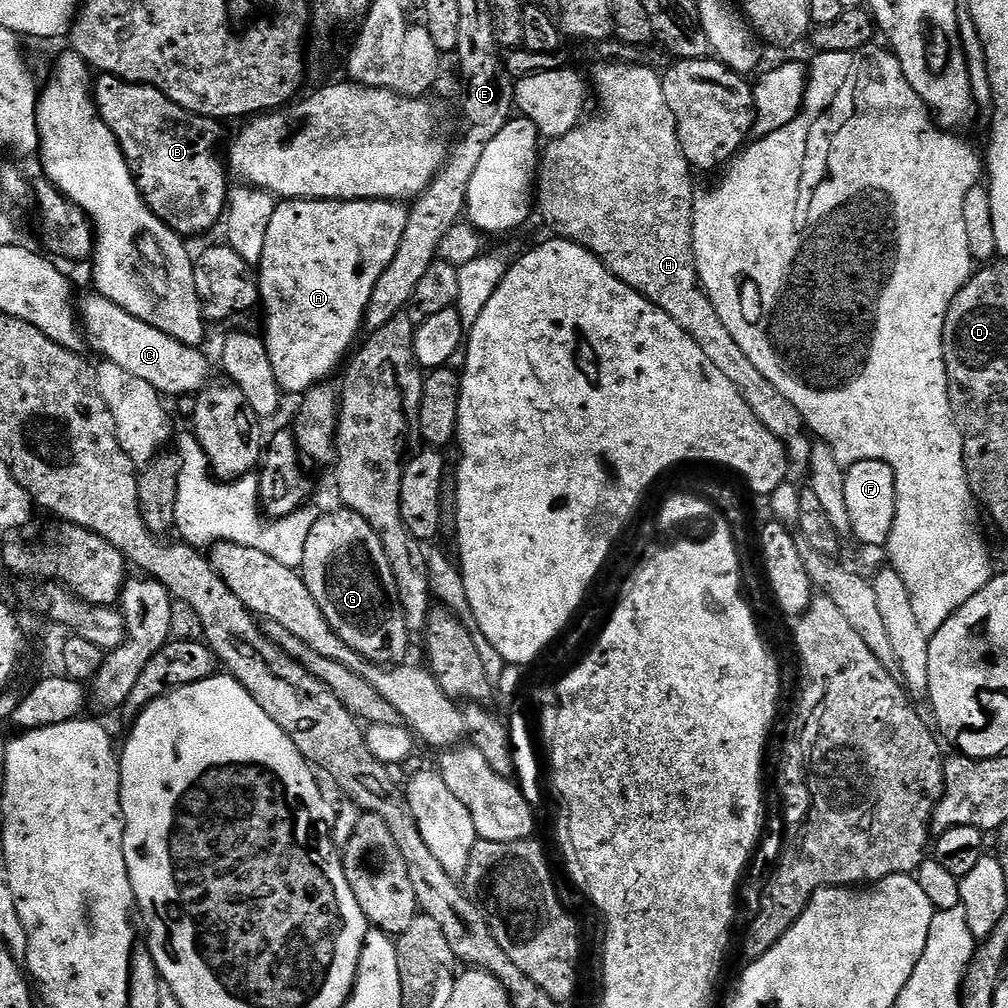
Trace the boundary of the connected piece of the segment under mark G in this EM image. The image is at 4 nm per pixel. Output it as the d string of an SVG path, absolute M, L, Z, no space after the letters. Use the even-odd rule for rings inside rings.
M341 507L339 511L324 512L313 526L302 565L306 586L326 622L350 650L375 664L403 664L409 659L410 633L390 558L382 550L382 538L366 518L349 508Z

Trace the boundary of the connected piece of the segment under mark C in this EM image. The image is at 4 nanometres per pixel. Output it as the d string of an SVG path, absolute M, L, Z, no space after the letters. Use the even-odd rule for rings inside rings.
M91 295L81 304L79 301L78 316L87 339L88 336L92 339L93 346L104 355L101 357L107 363L130 370L134 378L150 382L150 386L154 386L157 392L170 398L199 393L209 383L208 360L200 348L191 348L162 334L162 330L154 330L154 326L134 318L122 310L122 306L110 302L105 296Z

